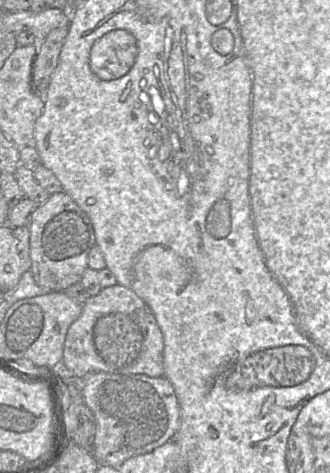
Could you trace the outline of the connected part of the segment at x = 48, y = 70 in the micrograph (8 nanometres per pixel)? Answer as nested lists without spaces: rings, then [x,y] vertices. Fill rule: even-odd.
[[[56,27],[42,41],[38,42],[37,54],[32,66],[31,82],[32,90],[43,102],[45,102],[47,87],[57,65],[64,39],[68,34],[68,27]]]

